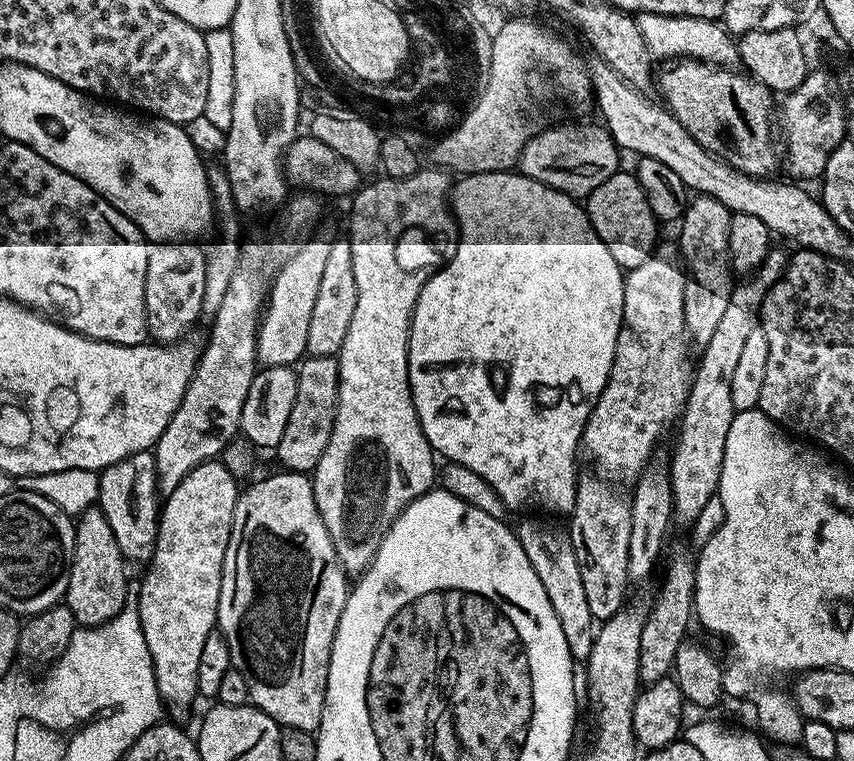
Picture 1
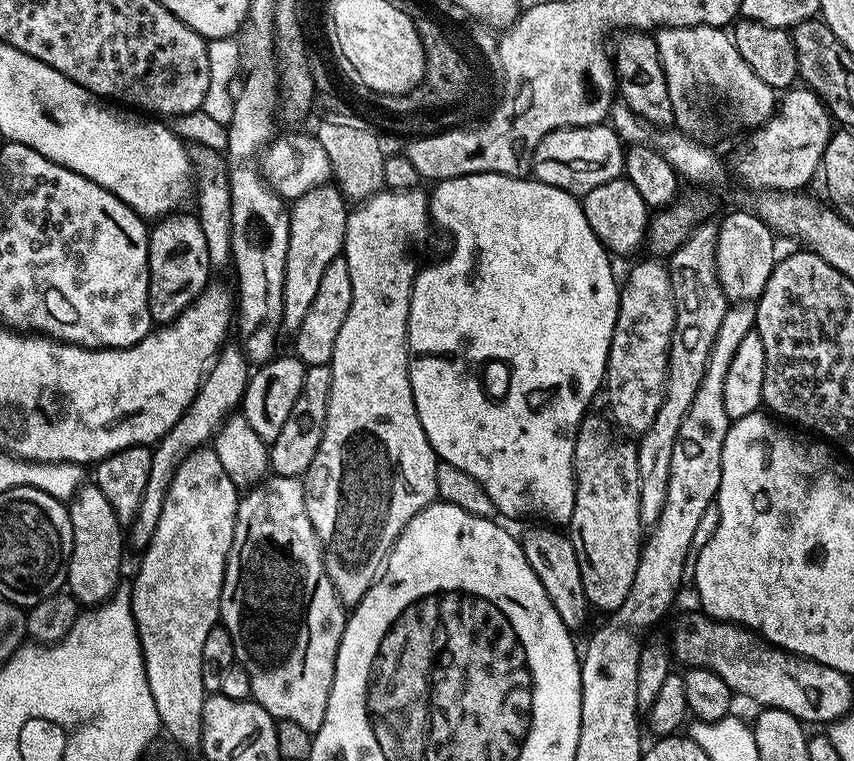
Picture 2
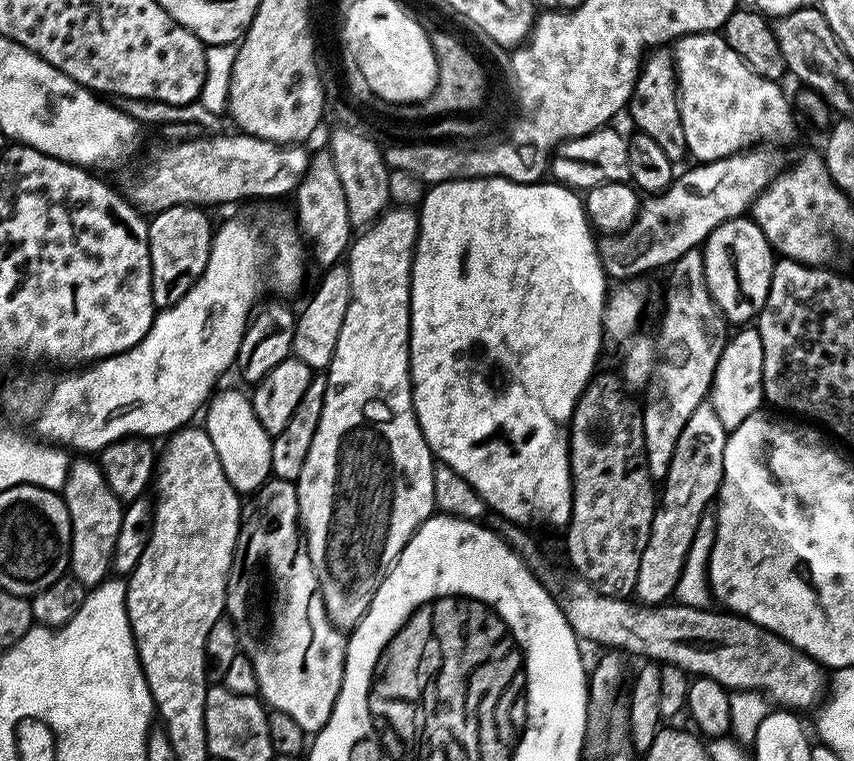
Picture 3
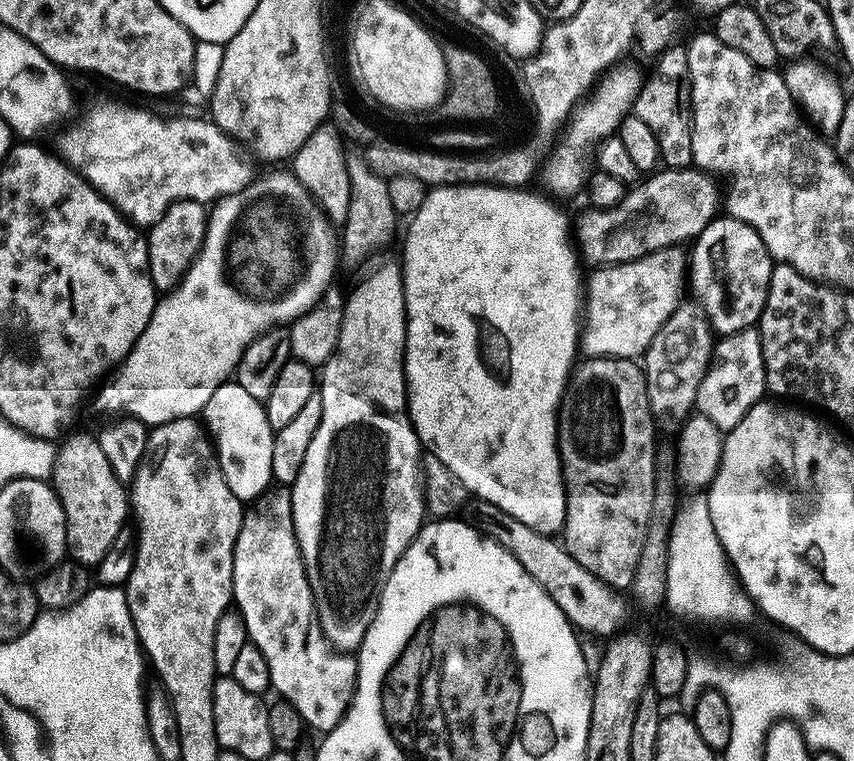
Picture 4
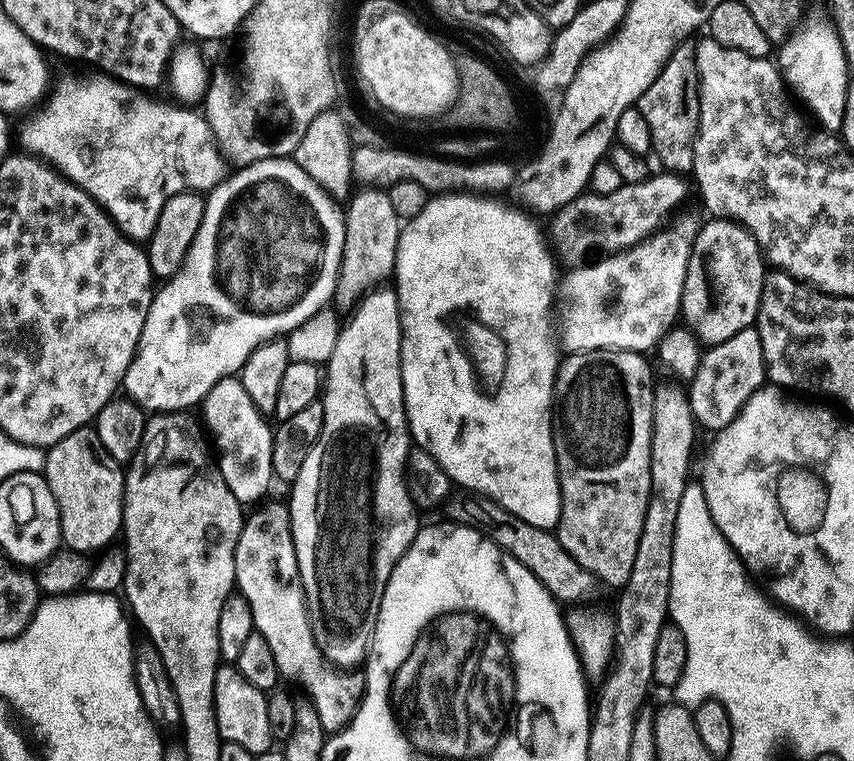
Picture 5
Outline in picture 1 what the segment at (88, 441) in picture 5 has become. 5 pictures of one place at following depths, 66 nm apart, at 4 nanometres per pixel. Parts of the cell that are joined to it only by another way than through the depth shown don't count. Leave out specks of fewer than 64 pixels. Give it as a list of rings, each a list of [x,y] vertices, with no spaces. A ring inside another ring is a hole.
[[[99,507],[87,508],[75,521],[75,525],[74,558],[63,603],[74,614],[77,625],[97,628],[100,624],[113,620],[130,598],[128,572],[124,569],[126,561],[122,550],[118,550],[114,530],[110,530],[110,522],[106,522]]]

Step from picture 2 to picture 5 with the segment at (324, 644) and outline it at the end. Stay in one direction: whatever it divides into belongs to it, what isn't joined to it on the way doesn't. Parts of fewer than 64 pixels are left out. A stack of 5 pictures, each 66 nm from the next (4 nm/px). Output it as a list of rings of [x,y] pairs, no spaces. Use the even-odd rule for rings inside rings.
[[[283,499],[263,504],[252,510],[257,512],[247,513],[244,528],[240,531],[236,547],[235,587],[248,603],[253,629],[266,642],[270,654],[274,656],[277,673],[283,679],[285,676],[304,687],[316,711],[315,723],[319,727],[321,724],[325,733],[335,734],[348,725],[356,712],[362,695],[362,684],[357,677],[355,680],[348,673],[351,671],[341,670],[335,663],[325,660],[322,650],[316,645],[312,619],[308,617],[308,601],[304,599],[304,587],[300,581],[288,505]]]

